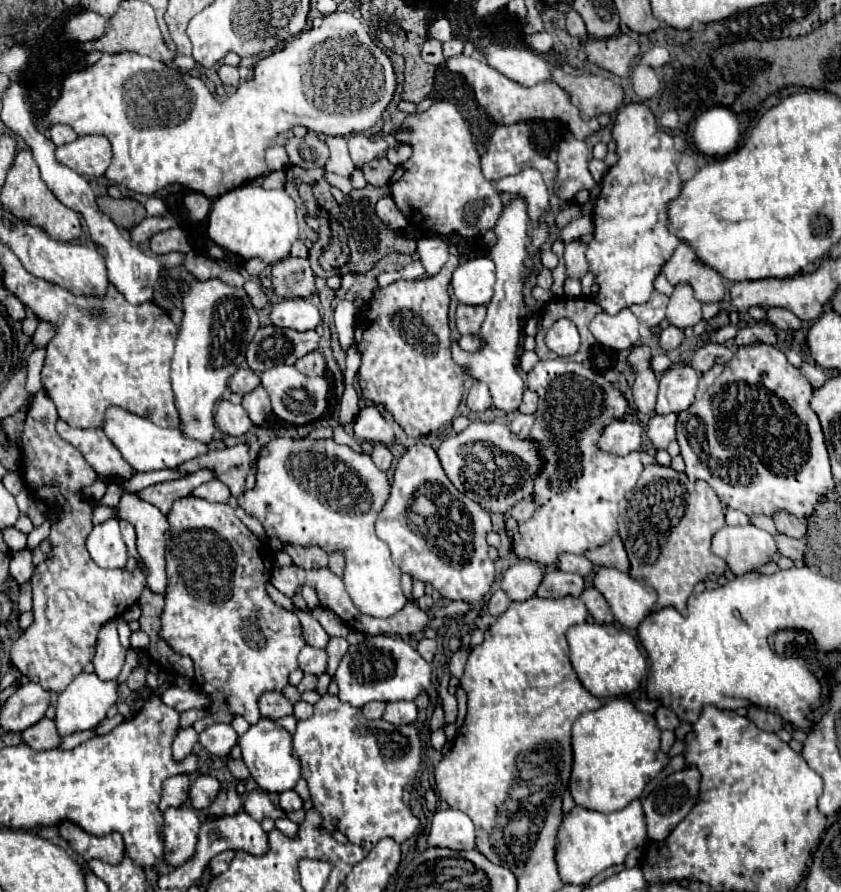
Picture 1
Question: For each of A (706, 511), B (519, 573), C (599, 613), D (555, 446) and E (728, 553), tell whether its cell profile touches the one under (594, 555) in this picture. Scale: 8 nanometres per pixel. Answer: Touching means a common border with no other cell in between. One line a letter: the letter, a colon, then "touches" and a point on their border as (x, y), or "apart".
A: touches (625, 551)
B: apart
C: apart
D: touches (602, 545)
E: apart

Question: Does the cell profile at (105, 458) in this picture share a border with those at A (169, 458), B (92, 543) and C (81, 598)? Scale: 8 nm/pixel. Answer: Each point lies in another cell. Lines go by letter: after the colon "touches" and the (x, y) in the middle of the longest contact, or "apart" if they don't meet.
A: touches (117, 450)
B: apart
C: touches (76, 448)

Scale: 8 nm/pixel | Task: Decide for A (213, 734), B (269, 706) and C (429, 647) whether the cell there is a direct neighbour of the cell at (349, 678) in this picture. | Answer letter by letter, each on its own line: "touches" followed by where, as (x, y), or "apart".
A: apart
B: apart
C: touches (421, 656)

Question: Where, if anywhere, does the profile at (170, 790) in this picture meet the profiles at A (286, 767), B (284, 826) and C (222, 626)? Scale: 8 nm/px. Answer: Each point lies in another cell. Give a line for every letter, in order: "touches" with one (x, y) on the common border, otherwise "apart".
A: apart
B: apart
C: apart

